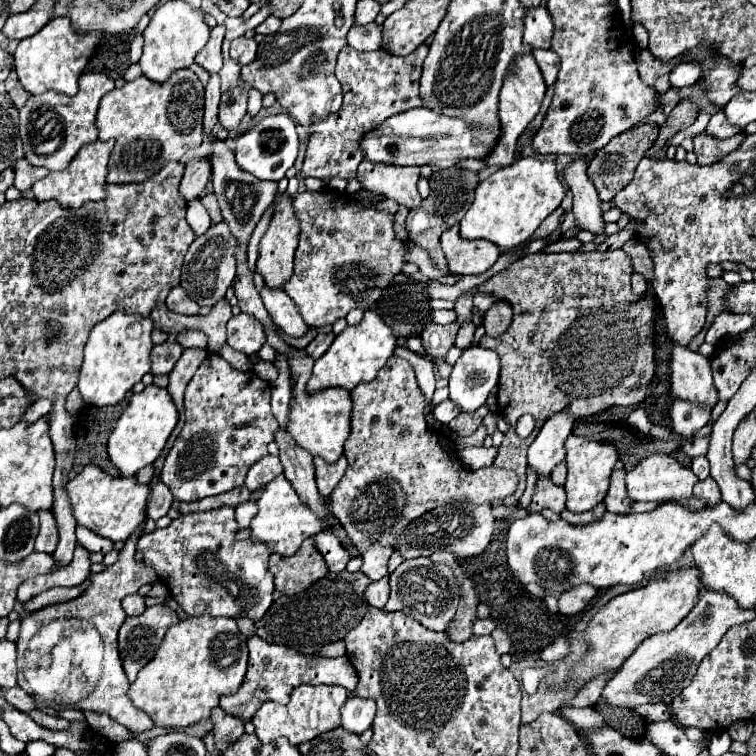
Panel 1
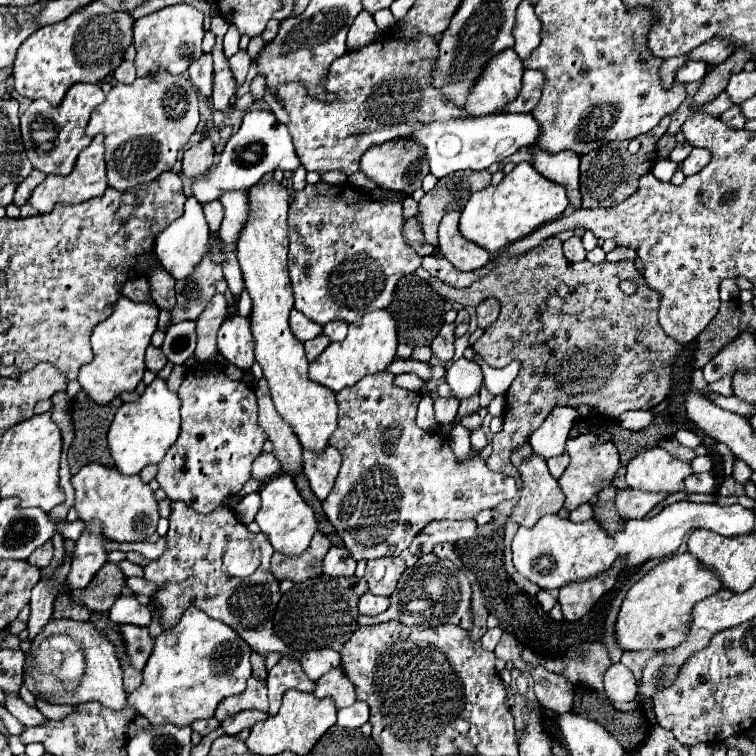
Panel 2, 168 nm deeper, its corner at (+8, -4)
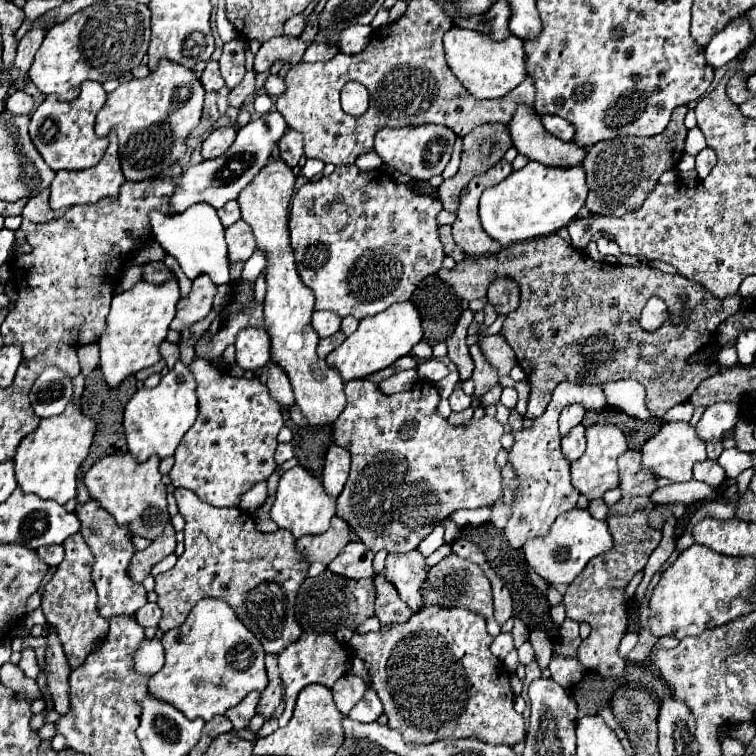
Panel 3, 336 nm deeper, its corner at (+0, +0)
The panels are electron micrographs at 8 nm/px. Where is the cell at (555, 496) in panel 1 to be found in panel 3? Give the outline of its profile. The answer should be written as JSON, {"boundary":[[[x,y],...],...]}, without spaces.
{"boundary":[[[563,382],[555,388],[551,402],[543,416],[533,420],[533,426],[529,430],[521,430],[515,436],[515,444],[509,450],[509,462],[515,468],[515,474],[521,478],[521,484],[517,488],[515,504],[513,504],[513,516],[509,518],[505,526],[505,536],[513,548],[521,548],[527,538],[531,536],[543,536],[549,532],[549,526],[555,522],[555,518],[561,512],[567,512],[575,508],[579,492],[571,486],[569,478],[569,464],[567,458],[561,456],[561,436],[557,430],[559,414],[569,404],[582,404],[586,410],[603,410],[607,408],[607,398],[603,394],[603,388],[599,386],[579,386],[571,382]]]}

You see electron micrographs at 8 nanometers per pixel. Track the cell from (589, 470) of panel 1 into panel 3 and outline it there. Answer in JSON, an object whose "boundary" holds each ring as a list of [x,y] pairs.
{"boundary":[[[613,424],[589,426],[585,436],[587,436],[587,450],[575,464],[571,464],[571,484],[587,500],[595,500],[595,498],[601,498],[607,490],[619,486],[617,458],[627,450],[627,442],[625,442],[625,434]]]}

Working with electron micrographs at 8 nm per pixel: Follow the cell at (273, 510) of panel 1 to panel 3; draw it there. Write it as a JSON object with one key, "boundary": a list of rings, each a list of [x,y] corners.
{"boundary":[[[295,466],[291,470],[287,470],[281,480],[279,480],[279,488],[275,494],[275,502],[271,506],[271,520],[283,528],[289,530],[295,538],[301,536],[317,536],[323,534],[329,528],[329,520],[335,516],[335,498],[331,498],[319,480],[315,480],[305,468]]]}

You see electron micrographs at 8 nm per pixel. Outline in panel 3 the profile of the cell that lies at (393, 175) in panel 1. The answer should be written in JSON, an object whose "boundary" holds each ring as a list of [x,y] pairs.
{"boundary":[[[423,124],[411,128],[381,128],[375,134],[375,152],[379,154],[383,164],[399,170],[401,174],[409,174],[413,180],[427,182],[429,178],[441,174],[443,168],[447,166],[455,138],[457,138],[455,132],[435,124]]]}

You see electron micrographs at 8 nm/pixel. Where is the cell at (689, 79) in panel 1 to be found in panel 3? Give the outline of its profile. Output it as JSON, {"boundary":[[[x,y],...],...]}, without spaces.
{"boundary":[[[741,18],[731,20],[731,24],[727,24],[727,28],[719,34],[715,34],[711,38],[711,42],[705,48],[705,60],[711,68],[719,68],[727,62],[731,62],[733,58],[741,56],[751,44],[753,44],[753,36],[749,30],[749,24]]]}

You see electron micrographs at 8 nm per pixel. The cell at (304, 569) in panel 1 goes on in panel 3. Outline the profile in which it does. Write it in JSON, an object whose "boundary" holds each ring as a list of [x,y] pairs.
{"boundary":[[[335,516],[325,534],[303,536],[297,540],[297,550],[307,558],[309,564],[329,564],[349,542],[349,526],[343,518]]]}

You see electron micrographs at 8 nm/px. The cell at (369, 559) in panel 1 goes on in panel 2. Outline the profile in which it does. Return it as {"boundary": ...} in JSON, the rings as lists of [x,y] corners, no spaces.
{"boundary":[[[383,558],[383,560],[369,560],[365,580],[369,582],[369,590],[379,596],[391,596],[399,576],[407,570],[403,558]]]}

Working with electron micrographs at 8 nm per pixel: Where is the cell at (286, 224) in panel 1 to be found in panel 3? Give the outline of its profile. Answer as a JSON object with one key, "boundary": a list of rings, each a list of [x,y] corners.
{"boundary":[[[271,158],[267,168],[261,168],[259,176],[243,188],[237,202],[241,206],[241,218],[251,226],[257,248],[265,252],[265,282],[267,296],[265,308],[265,330],[271,340],[271,362],[277,364],[287,376],[295,392],[297,408],[303,412],[309,426],[333,424],[345,408],[343,380],[337,370],[329,368],[325,360],[317,358],[319,336],[311,328],[311,312],[315,298],[303,284],[295,268],[295,256],[289,236],[289,202],[295,188],[295,176],[281,158]]]}

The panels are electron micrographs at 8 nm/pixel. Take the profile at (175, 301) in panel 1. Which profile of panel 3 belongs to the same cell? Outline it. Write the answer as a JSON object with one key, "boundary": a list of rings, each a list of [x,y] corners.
{"boundary":[[[149,262],[143,266],[143,280],[151,282],[151,284],[163,284],[169,278],[173,278],[173,272],[161,262]]]}

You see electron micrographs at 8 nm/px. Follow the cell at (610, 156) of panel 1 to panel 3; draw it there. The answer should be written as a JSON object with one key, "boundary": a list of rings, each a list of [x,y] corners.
{"boundary":[[[679,106],[673,110],[669,126],[651,138],[631,138],[621,136],[613,140],[599,142],[587,150],[587,156],[583,160],[583,168],[587,172],[587,208],[593,214],[603,216],[623,216],[647,198],[651,188],[655,188],[659,176],[673,168],[681,156],[683,156],[683,142],[687,136],[687,128],[683,124],[683,118],[687,114],[687,106]]]}

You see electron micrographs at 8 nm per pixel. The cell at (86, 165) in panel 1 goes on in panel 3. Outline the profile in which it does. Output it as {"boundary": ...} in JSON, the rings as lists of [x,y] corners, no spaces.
{"boundary":[[[111,130],[109,132],[109,146],[103,154],[103,158],[99,160],[99,164],[87,168],[87,170],[59,170],[51,182],[51,196],[49,196],[49,204],[53,210],[63,210],[75,204],[91,204],[97,202],[105,196],[117,196],[119,194],[119,186],[123,184],[123,172],[119,166],[119,154],[117,154],[117,134]]]}

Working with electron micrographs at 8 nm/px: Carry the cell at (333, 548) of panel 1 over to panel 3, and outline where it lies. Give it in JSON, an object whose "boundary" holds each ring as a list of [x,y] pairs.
{"boundary":[[[349,542],[327,568],[339,576],[359,580],[373,576],[371,560],[373,552],[363,542]]]}

